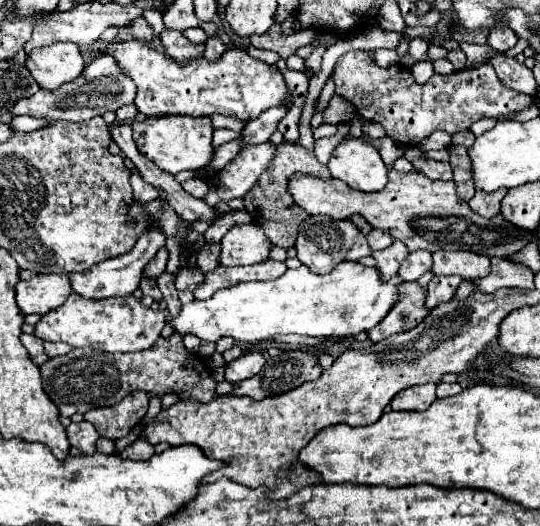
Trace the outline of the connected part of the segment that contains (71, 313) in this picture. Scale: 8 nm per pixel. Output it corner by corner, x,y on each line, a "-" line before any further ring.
72,292
60,308
50,310
38,320
38,324
34,326
34,334
40,340
66,342
74,348
92,346
96,350
114,354
114,352
134,352
134,350
150,348
160,338
164,324
166,318
162,316
162,312
154,312
142,306
140,300
134,296
86,300
80,298
76,292

